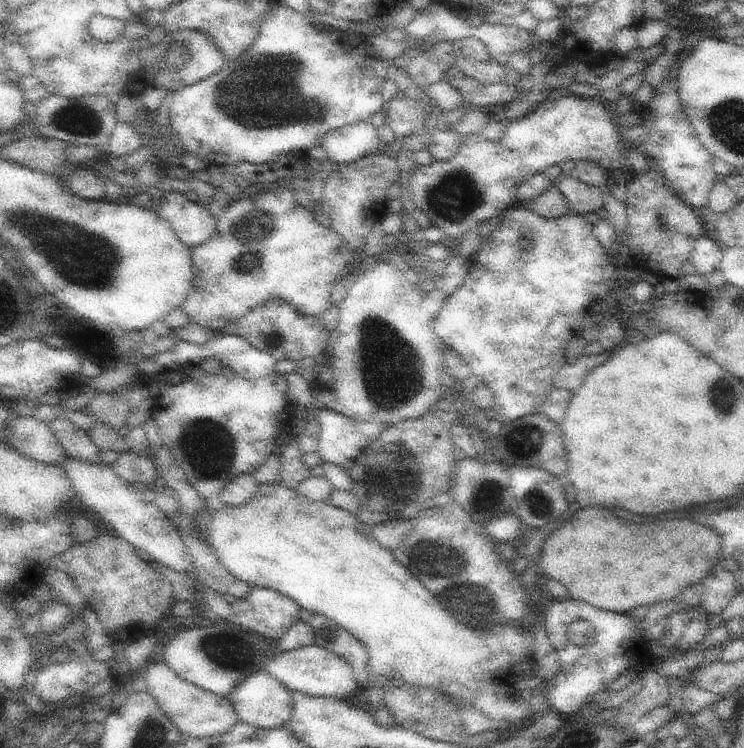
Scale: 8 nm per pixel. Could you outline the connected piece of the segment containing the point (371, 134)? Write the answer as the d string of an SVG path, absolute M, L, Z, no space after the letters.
M370 120L343 126L326 134L320 146L335 166L353 163L381 145L377 130Z

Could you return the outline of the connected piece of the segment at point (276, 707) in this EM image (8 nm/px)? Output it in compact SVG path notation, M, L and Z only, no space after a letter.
M262 667L253 672L246 678L243 678L229 694L229 701L234 707L234 712L240 721L255 726L258 730L262 727L273 729L287 724L292 716L292 699L290 691L277 678L268 672L268 669Z

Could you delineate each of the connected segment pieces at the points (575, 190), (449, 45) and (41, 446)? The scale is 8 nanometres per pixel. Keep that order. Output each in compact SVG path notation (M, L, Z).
M563 175L556 185L577 215L596 213L599 208L603 207L603 192L598 187L584 184L570 175Z
M441 40L422 50L422 54L411 58L405 69L414 85L424 89L442 81L448 69L454 64L453 42Z
M32 415L12 417L5 426L6 440L12 448L31 459L59 465L65 459L64 449L48 422Z

